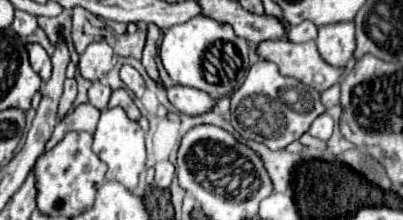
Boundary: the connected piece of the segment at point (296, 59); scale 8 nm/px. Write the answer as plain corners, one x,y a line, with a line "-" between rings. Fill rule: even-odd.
263,40
257,46
257,54
263,60
275,62
283,76
297,78
317,92
337,84
343,74
343,68
333,68
319,56
313,40
303,44
291,40

